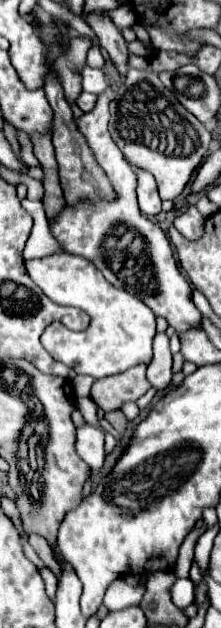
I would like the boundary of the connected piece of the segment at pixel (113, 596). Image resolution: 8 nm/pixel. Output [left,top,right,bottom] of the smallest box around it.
[103,578,145,610]

